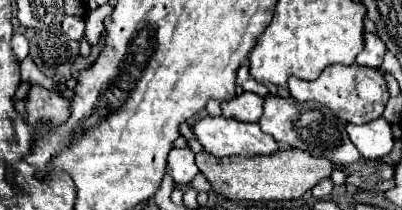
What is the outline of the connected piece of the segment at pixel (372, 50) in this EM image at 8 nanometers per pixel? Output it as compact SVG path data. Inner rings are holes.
M364 32L364 50L362 54L356 56L356 64L380 68L384 52L386 52L386 44L382 42L382 38L378 38L378 34L374 32Z

